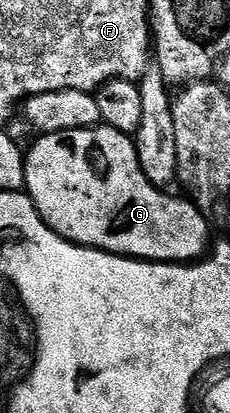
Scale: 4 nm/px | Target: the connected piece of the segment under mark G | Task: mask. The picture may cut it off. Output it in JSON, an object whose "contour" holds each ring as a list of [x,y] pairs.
{"contour":[[[103,123],[94,129],[75,129],[74,131],[62,131],[61,133],[46,133],[35,138],[32,150],[27,150],[24,159],[24,189],[32,202],[36,205],[40,218],[52,228],[62,239],[72,242],[74,245],[84,245],[88,249],[101,249],[107,253],[116,253],[119,257],[138,257],[141,261],[175,261],[177,263],[191,263],[201,260],[209,252],[208,229],[209,218],[197,207],[195,201],[187,196],[175,197],[161,186],[156,185],[146,177],[146,171],[142,171],[142,163],[138,161],[138,151],[135,140],[129,134],[112,129]]]}

